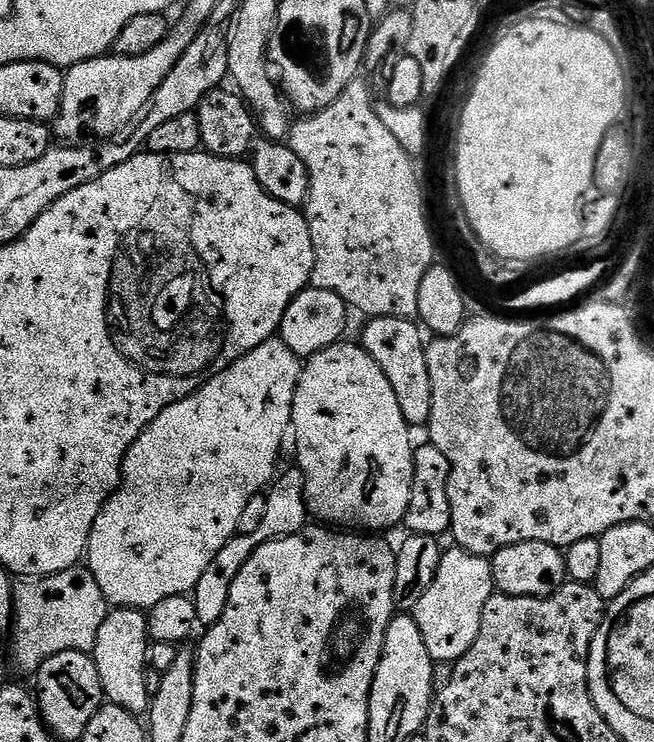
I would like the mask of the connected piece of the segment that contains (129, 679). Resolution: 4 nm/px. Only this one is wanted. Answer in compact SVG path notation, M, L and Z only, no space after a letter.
M117 608L109 611L101 629L98 630L95 648L90 655L98 666L98 678L104 687L104 699L114 706L133 714L147 713L150 707L150 689L146 682L149 670L148 617L134 608Z

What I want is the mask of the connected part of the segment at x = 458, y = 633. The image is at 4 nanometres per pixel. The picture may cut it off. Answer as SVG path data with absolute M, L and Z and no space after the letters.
M452 546L440 557L438 574L434 574L434 582L430 582L430 590L418 598L418 606L410 615L418 622L418 630L422 630L422 642L426 642L426 650L434 662L453 663L461 660L474 646L474 638L478 638L478 630L482 626L482 610L486 610L486 602L494 594L492 582L492 561L483 556L475 556L466 550Z

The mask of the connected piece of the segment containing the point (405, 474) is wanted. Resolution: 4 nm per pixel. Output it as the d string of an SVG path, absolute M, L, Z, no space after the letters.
M341 342L322 350L318 354L307 357L303 361L300 370L298 390L294 394L294 406L292 407L291 431L296 436L296 460L300 472L304 476L304 500L308 504L309 513L316 516L317 521L328 526L343 526L348 530L367 530L372 534L383 533L383 528L392 528L403 525L404 515L410 506L410 490L414 486L414 454L416 450L410 446L411 427L402 414L402 406L398 406L398 394L394 394L394 386L390 386L390 378L382 374L382 366L370 358L370 354L359 343L348 344Z

